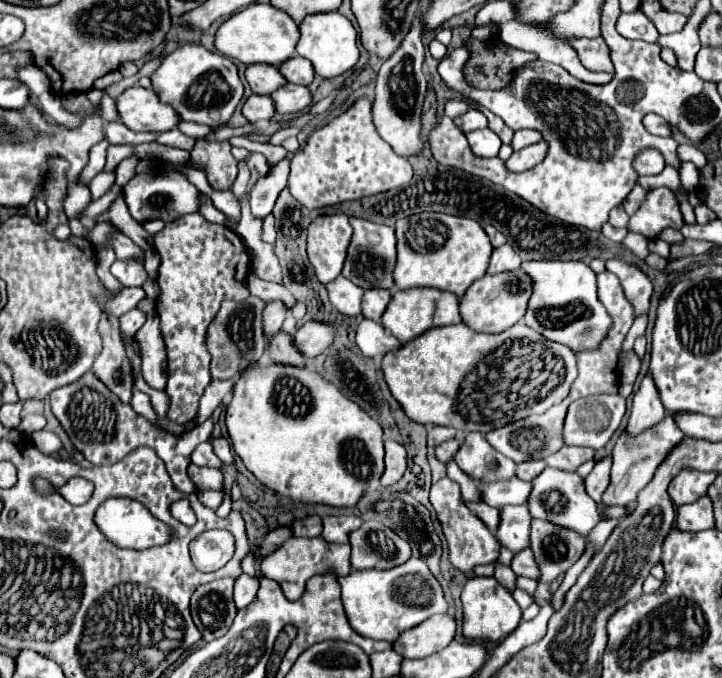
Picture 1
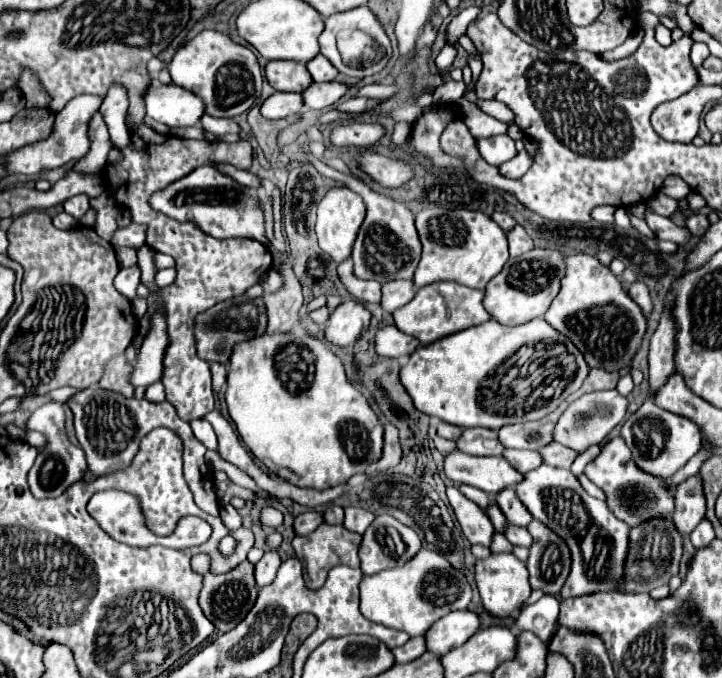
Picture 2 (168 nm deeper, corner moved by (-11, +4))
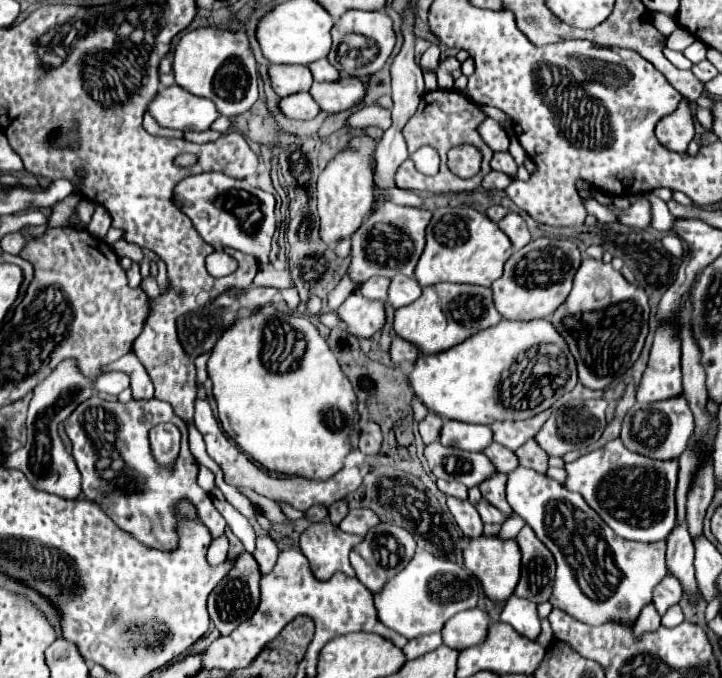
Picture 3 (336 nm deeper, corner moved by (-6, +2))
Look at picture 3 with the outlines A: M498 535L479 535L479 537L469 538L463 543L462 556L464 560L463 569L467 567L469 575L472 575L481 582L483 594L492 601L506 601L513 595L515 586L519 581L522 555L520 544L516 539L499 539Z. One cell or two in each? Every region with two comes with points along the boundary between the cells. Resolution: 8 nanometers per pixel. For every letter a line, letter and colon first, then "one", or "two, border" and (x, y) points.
A: one

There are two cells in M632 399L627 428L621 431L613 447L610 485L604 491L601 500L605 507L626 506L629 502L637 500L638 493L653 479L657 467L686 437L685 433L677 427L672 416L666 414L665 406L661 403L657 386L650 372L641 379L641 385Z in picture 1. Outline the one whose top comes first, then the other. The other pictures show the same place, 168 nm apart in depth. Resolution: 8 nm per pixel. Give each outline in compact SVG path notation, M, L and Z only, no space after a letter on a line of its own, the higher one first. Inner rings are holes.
M650 372L641 379L641 385L632 399L631 414L626 428L629 436L635 436L643 430L648 430L648 427L656 426L666 416L665 406L661 403Z
M668 414L656 426L648 427L648 430L643 430L635 436L629 436L627 430L621 431L612 451L610 485L601 500L604 506L626 506L629 502L637 500L638 493L653 479L657 467L674 447L678 447L684 437L685 433Z

